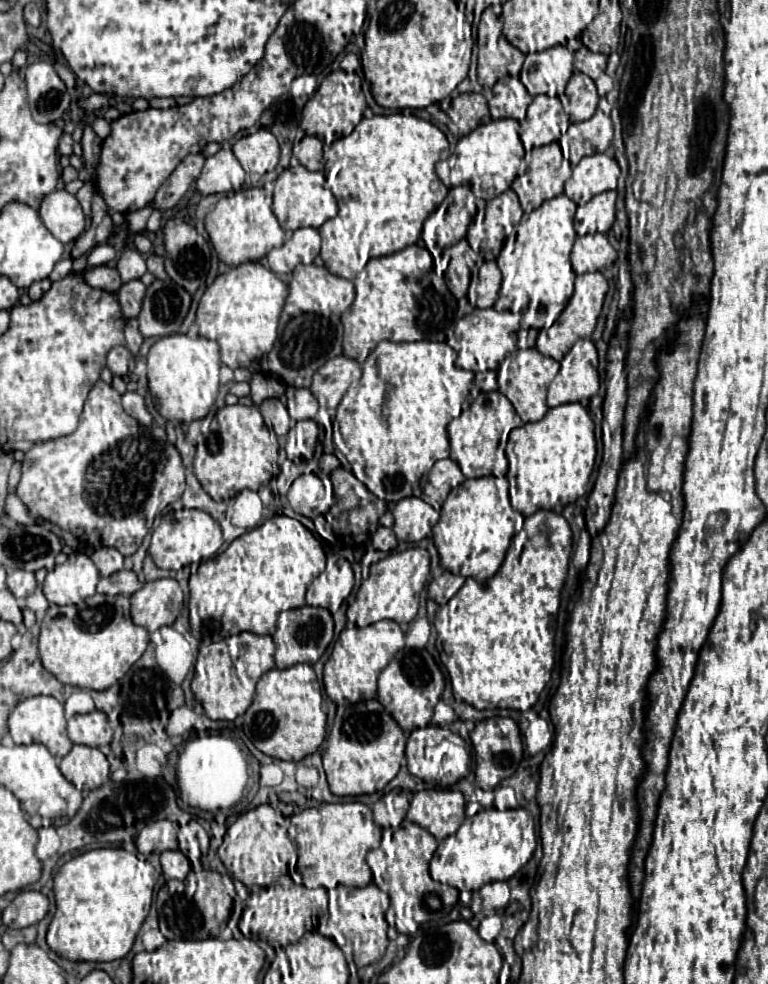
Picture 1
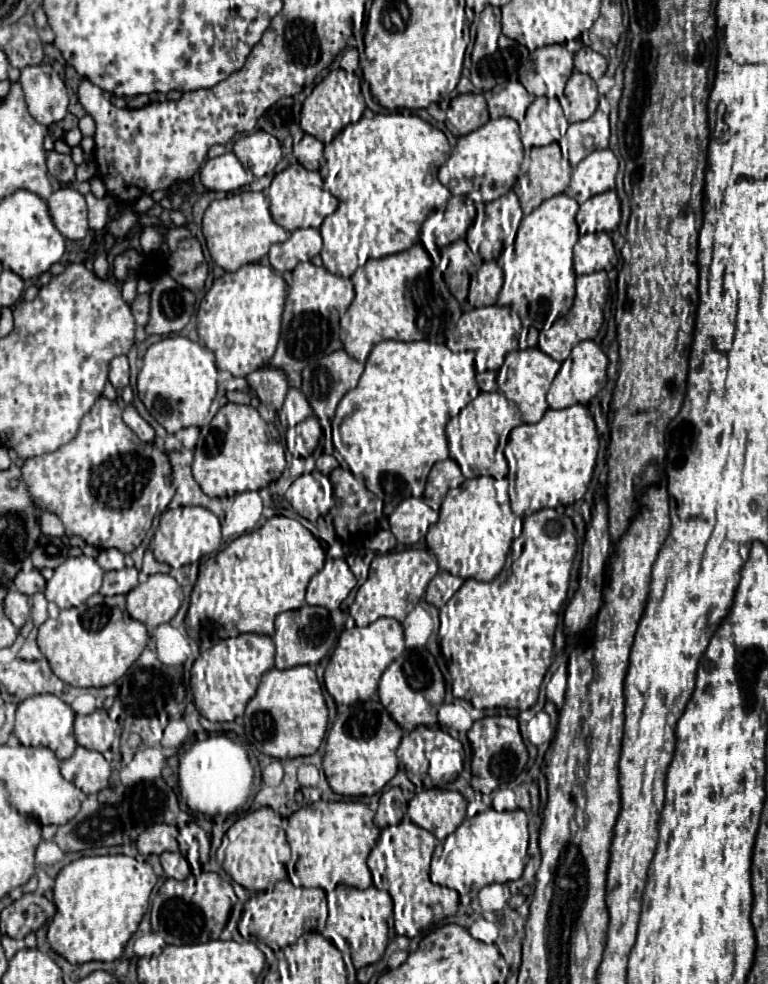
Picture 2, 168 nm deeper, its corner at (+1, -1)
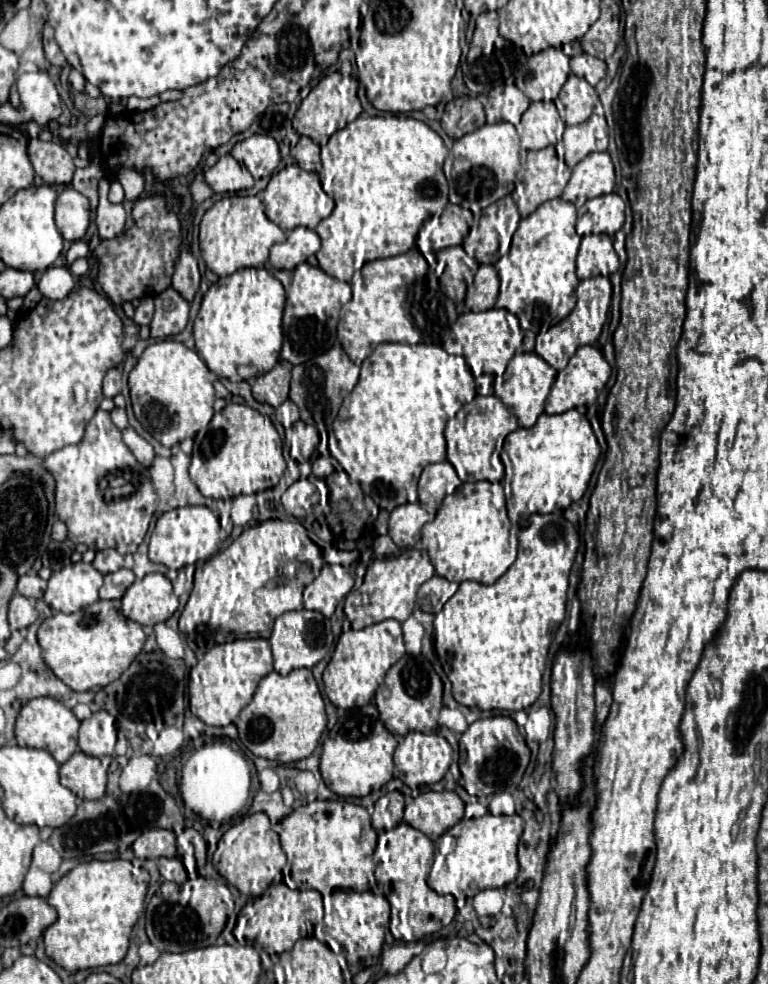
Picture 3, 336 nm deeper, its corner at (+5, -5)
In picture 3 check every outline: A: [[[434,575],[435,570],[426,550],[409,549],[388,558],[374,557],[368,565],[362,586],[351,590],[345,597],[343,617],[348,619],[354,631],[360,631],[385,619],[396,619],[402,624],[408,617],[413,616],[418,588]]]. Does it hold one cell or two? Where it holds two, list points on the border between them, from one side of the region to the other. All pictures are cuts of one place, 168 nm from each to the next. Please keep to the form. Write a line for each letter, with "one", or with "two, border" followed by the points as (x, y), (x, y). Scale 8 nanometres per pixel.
A: one

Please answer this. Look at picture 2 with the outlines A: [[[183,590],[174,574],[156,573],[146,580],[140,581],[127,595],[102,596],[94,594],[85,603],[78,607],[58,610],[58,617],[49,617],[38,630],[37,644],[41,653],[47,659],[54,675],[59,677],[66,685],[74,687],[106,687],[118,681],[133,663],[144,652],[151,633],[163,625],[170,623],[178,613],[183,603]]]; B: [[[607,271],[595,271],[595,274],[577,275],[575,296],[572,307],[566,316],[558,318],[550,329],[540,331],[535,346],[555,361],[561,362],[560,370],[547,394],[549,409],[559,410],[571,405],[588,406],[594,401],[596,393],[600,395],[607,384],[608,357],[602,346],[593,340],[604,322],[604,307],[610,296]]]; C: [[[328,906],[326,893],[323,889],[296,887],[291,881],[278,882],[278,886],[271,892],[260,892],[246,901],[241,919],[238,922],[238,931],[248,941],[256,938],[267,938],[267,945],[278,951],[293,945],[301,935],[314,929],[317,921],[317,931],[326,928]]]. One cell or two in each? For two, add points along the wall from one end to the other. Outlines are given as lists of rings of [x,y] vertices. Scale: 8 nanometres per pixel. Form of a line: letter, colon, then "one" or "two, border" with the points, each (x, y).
A: two, border (125, 596), (126, 604), (124, 606), (127, 612), (133, 618), (139, 620), (149, 634)
B: two, border (592, 340), (580, 340), (561, 362)
C: one

